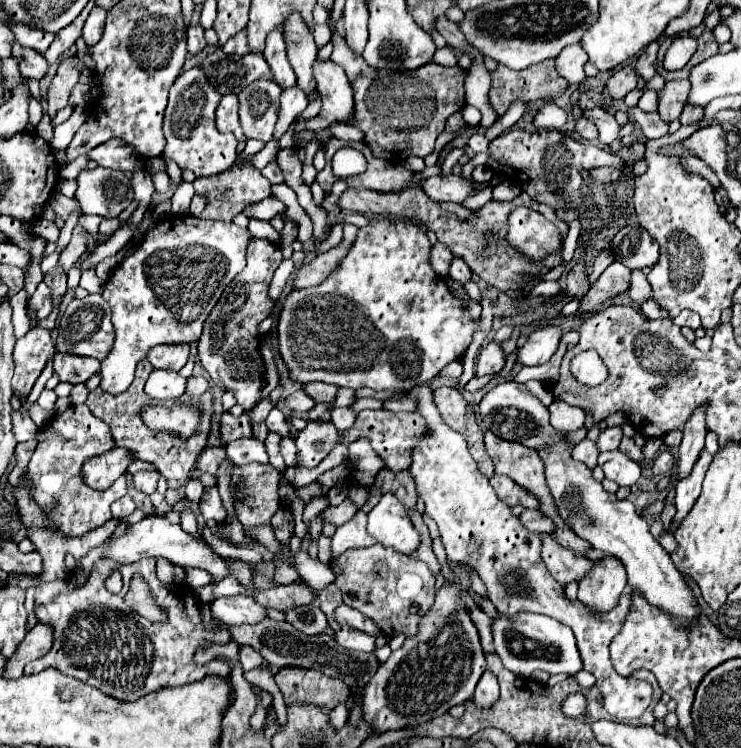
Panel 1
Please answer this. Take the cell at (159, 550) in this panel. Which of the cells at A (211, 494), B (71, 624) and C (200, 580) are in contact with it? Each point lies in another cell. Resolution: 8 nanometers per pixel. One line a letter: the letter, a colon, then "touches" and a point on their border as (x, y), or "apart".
A: apart
B: touches (92, 572)
C: touches (200, 568)

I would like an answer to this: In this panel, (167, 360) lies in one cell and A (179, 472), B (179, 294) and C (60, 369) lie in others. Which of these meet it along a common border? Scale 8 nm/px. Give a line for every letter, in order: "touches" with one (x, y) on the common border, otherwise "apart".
A: touches (150, 362)
B: touches (166, 343)
C: apart

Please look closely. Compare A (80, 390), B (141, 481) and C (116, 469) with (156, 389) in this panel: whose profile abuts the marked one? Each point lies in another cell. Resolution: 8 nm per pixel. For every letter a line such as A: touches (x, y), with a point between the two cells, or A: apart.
A: apart
B: apart
C: apart

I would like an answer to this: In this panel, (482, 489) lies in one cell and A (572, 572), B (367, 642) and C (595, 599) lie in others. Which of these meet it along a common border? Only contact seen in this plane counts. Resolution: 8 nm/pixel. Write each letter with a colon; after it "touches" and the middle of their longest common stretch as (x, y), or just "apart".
A: touches (546, 566)
B: apart
C: touches (603, 611)

